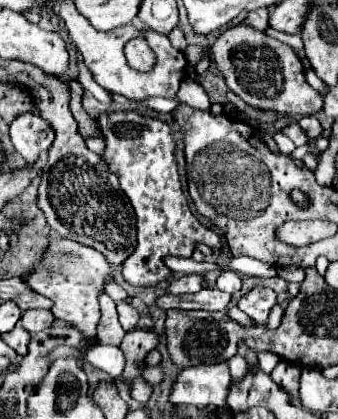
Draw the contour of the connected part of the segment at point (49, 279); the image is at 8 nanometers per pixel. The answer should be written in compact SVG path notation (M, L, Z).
M51 238L51 246L35 264L35 272L27 278L31 290L47 296L53 300L53 316L63 322L71 322L81 328L85 338L97 338L97 324L99 324L99 290L103 288L103 278L111 274L107 260L97 250L83 246L79 242L71 242L65 238Z

